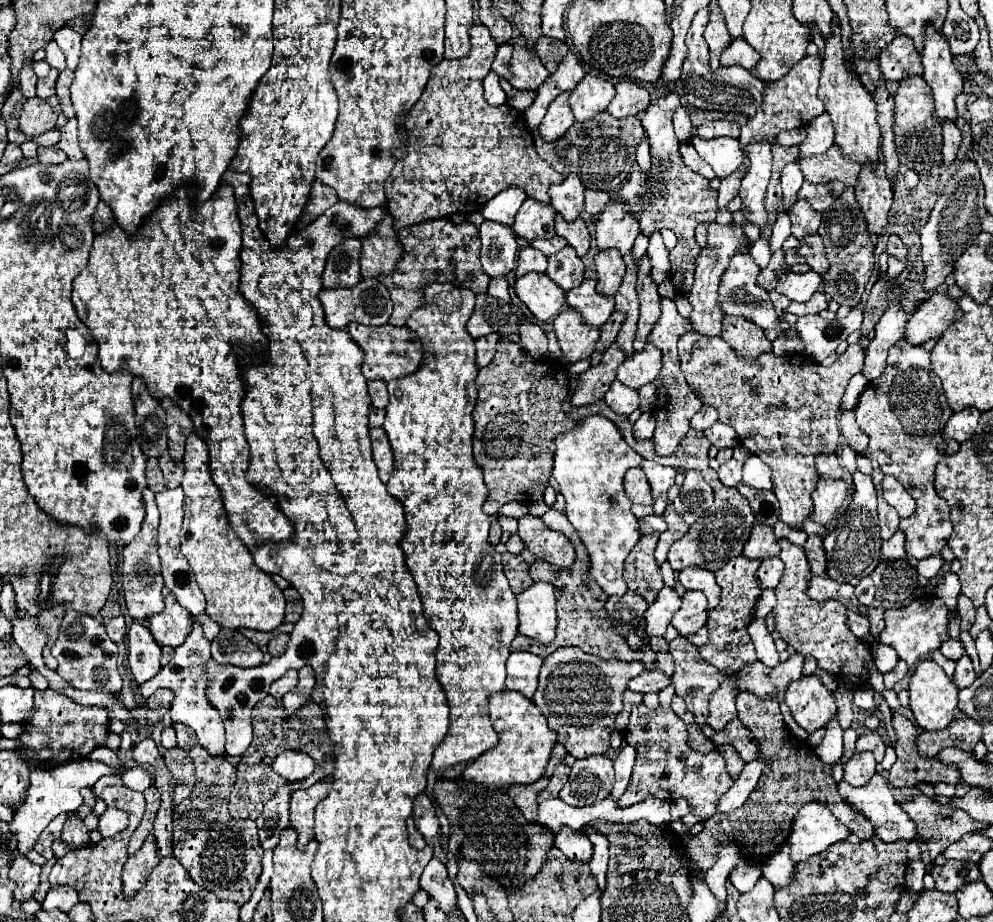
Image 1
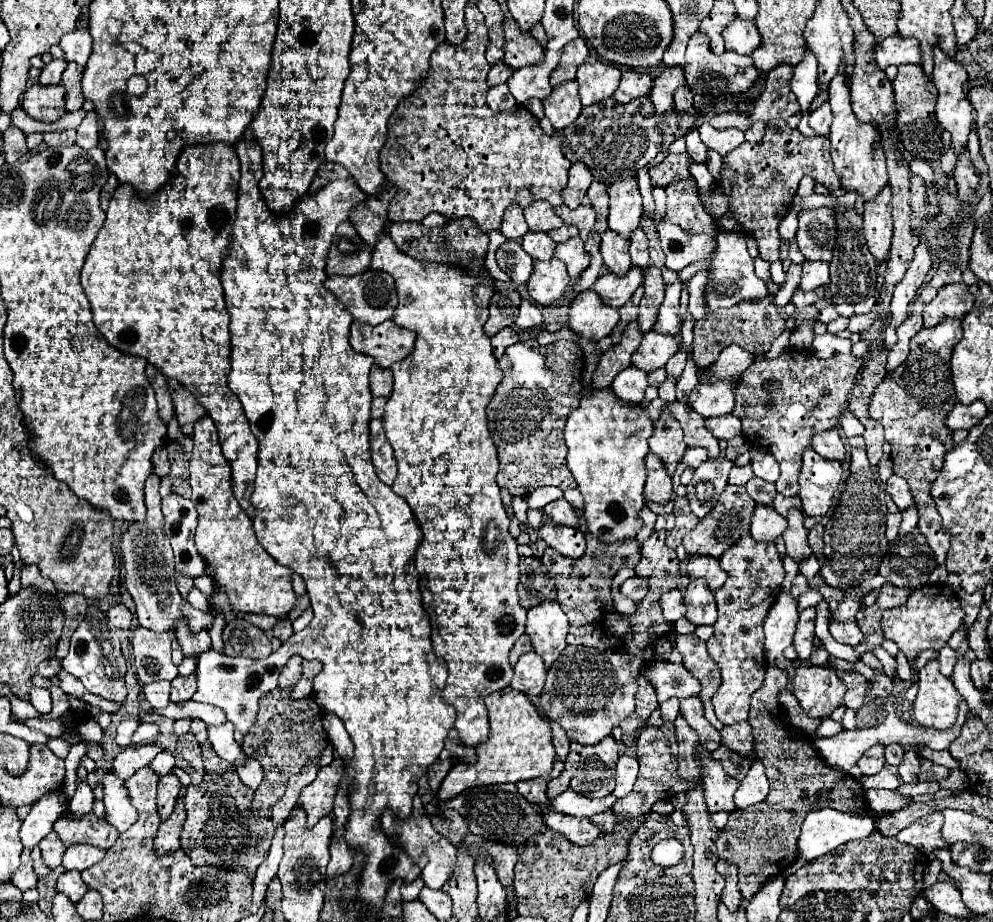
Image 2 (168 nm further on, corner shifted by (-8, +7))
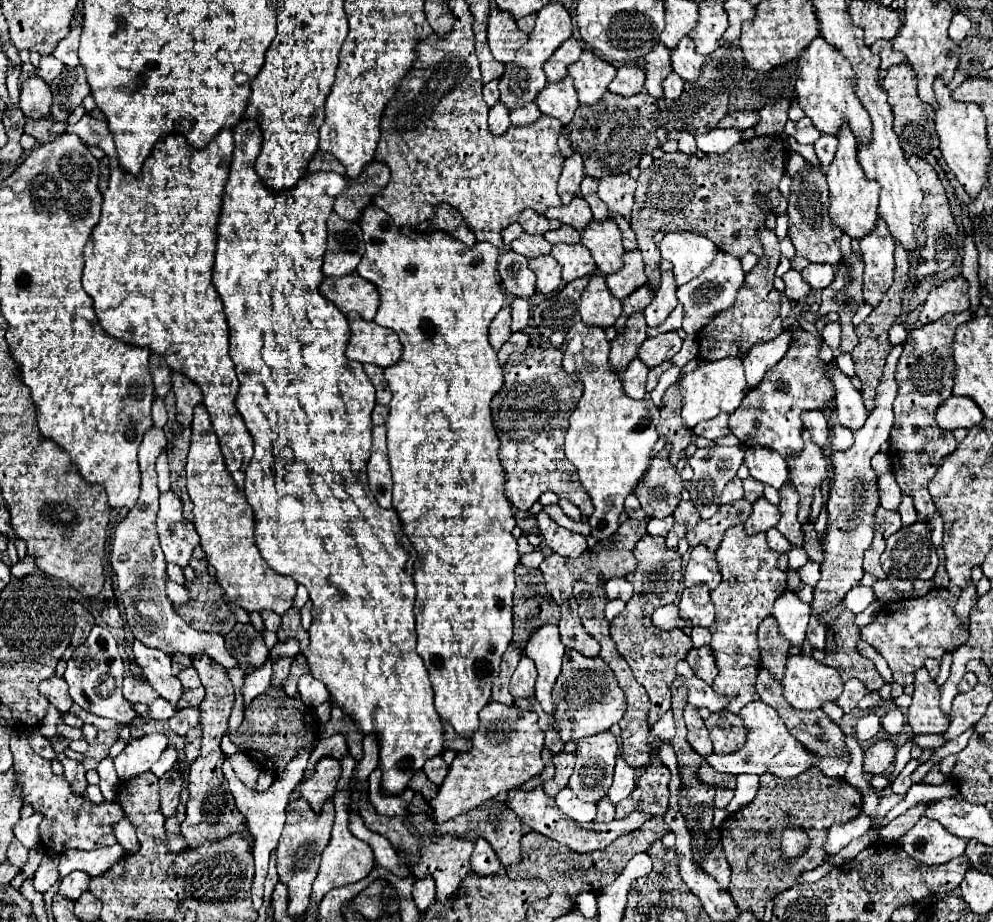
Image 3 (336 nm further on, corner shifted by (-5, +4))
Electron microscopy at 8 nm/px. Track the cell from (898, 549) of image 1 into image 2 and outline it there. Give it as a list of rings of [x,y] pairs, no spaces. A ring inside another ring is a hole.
[[[913,506],[913,508],[907,508],[905,512],[903,512],[903,522],[901,522],[901,530],[899,530],[899,534],[909,534],[913,528],[917,526],[917,508]]]

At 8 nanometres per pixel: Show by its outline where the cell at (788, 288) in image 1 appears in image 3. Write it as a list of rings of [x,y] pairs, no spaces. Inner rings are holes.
[[[810,263],[806,269],[802,269],[804,281],[810,283],[812,289],[824,289],[834,279],[834,267],[832,265],[814,265]]]

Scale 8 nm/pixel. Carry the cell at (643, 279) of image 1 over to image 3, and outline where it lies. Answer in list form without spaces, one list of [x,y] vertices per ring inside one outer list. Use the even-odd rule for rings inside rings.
[[[754,137],[748,141],[736,143],[736,147],[732,147],[724,155],[704,155],[702,159],[698,159],[696,155],[686,155],[682,151],[664,153],[646,171],[642,171],[634,193],[636,203],[632,209],[630,227],[638,239],[638,249],[646,265],[648,285],[654,291],[660,285],[660,249],[654,243],[654,235],[670,227],[668,217],[682,217],[682,231],[694,231],[698,235],[712,239],[718,245],[718,249],[724,253],[738,255],[738,259],[742,259],[744,253],[754,253],[760,257],[762,243],[758,239],[758,229],[764,225],[766,213],[754,203],[754,193],[760,191],[760,195],[766,199],[766,193],[778,187],[780,177],[784,175],[784,163],[786,163],[786,151],[780,137]]]

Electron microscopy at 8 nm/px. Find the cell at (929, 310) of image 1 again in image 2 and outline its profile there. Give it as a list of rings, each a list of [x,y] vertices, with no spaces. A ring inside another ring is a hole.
[[[947,284],[923,310],[923,328],[933,328],[945,318],[963,318],[975,308],[975,300],[967,290],[967,284]]]

